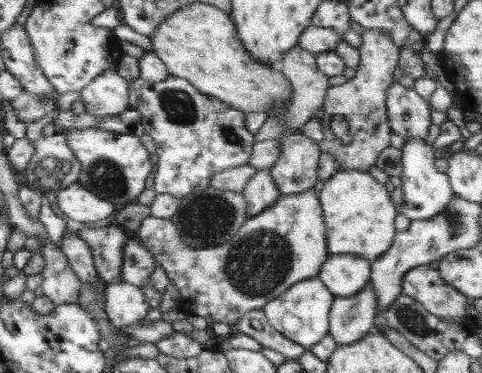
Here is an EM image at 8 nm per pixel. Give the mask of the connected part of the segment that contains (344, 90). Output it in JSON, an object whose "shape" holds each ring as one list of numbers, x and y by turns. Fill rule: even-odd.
{"shape":[[364,30,361,35,362,44,359,46,360,64,355,68,356,74,344,84,328,87,326,99,324,99,324,115,321,122,324,130,324,140,320,143,320,150,334,154,340,171,358,170,370,172,375,166,376,159,382,150,390,146,392,129,388,121,388,109,386,109,386,92,394,84,394,70,399,66,399,48,392,42,390,36,380,34,378,30],[333,116,343,116,347,120,348,135,352,136,349,145,344,145,330,129]]}

